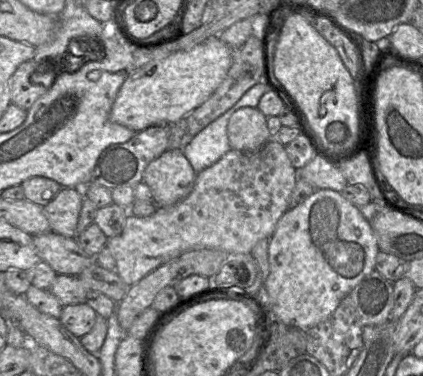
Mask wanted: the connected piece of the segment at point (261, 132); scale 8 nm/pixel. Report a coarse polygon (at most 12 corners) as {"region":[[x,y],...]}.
{"region":[[257,107],[230,117],[231,149],[254,152],[271,140]]}

